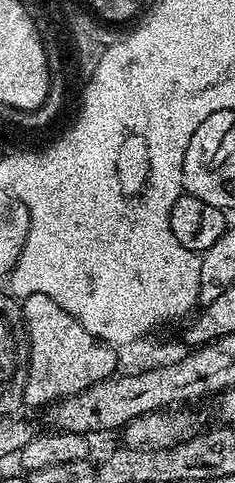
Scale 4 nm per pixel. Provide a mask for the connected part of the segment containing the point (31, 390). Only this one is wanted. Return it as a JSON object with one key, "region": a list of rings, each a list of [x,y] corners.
{"region":[[[32,293],[27,299],[21,300],[20,306],[22,326],[26,328],[26,342],[30,348],[26,384],[22,390],[22,402],[27,408],[45,408],[111,378],[119,370],[119,352],[109,343],[88,333],[88,329],[84,329],[84,325],[80,325],[72,313],[56,305],[52,297],[44,297],[44,293]]]}

